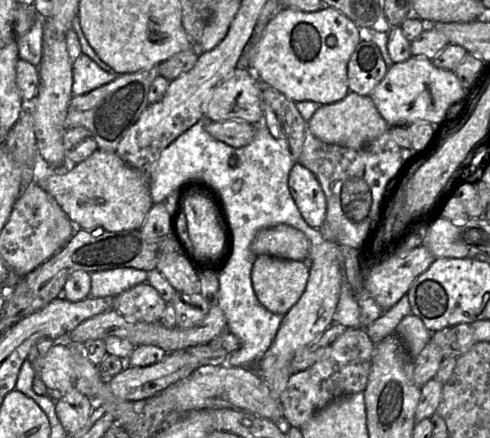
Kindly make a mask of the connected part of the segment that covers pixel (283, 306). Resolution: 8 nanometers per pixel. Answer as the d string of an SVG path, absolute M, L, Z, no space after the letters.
M260 255L253 265L252 287L267 310L285 316L304 293L309 274L307 261Z

